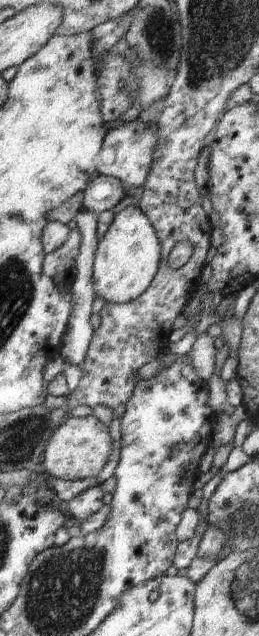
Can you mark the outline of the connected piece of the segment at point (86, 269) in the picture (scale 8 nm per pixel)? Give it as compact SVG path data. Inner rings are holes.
M81 208L80 211L74 216L74 221L80 230L82 236L78 257L76 258L76 279L72 285L73 308L71 316L68 320L67 332L63 335L62 347L59 351L59 355L63 357L64 361L67 361L68 365L80 365L86 357L89 343L93 334L92 324L90 324L90 315L92 315L92 302L95 295L91 292L93 287L93 261L95 258L95 251L97 243L99 242L97 236L97 215L94 212Z

